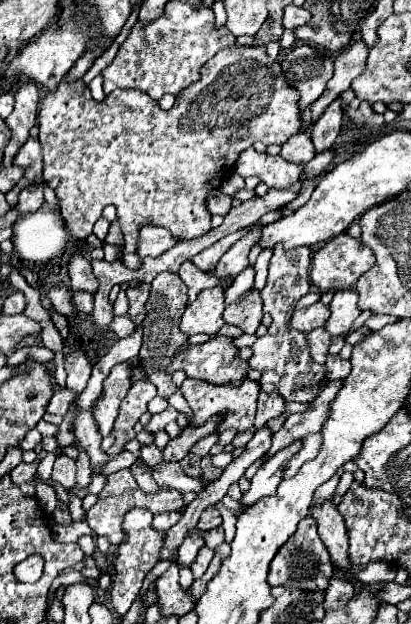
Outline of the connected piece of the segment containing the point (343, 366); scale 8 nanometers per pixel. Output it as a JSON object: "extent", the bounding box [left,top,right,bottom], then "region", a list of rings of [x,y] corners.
{"extent":[326,355,350,379],"region":[[[328,355],[326,367],[330,369],[330,379],[346,379],[350,375],[350,361],[340,359],[340,355]]]}

